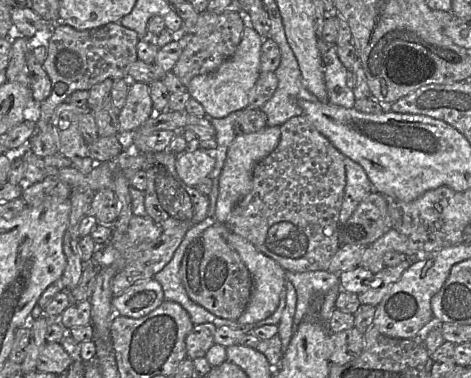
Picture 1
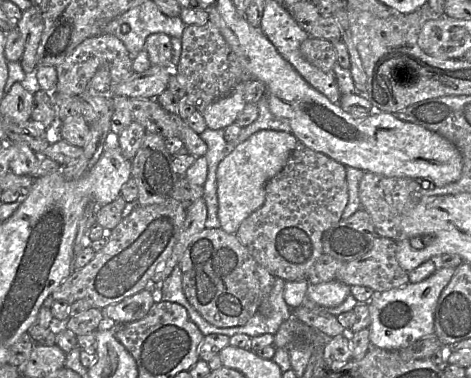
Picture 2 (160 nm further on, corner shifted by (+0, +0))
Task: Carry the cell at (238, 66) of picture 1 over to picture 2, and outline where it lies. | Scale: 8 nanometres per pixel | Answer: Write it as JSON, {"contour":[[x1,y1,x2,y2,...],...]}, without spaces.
{"contour":[[241,82,228,96,209,104,202,111,201,114,208,128,212,130,224,129,236,121,246,104,244,83]]}

